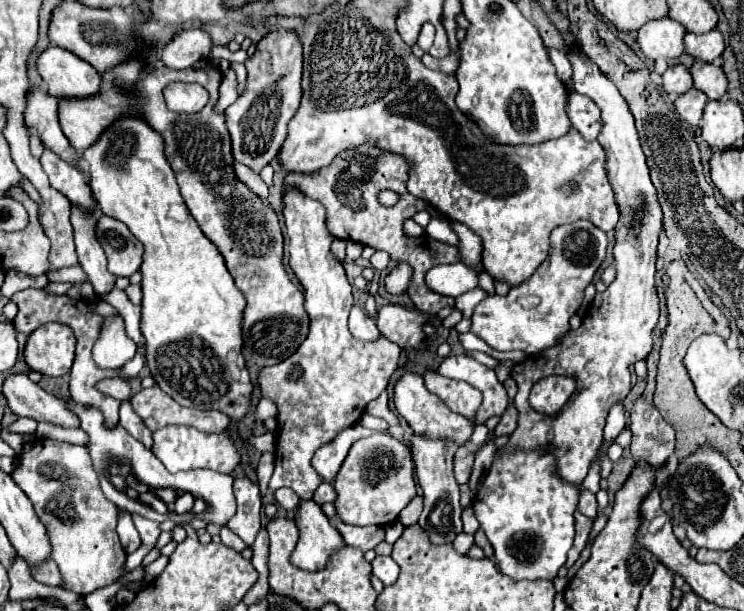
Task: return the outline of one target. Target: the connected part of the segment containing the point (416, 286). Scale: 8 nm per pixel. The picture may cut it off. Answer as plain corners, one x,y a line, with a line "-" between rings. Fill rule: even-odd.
364,144
362,148
342,152
330,166
320,168
312,174
290,172
284,178
284,188
294,184
296,188
302,188
302,192
306,192
306,196
322,202
326,208
326,216
328,216
328,220
326,220
328,230
336,238
360,242
360,244
372,246
376,250
386,250
394,262
410,262
414,268
414,278
412,278
412,286
410,286
408,294
418,310
436,314
440,308
444,308
448,304
452,306
454,298
432,292
426,286
424,276
430,268
434,268
438,264
460,262
460,254
458,254
458,248
430,240
428,236
420,236
416,240
404,236
402,222
406,218
412,218
414,212
420,212
426,208
426,202
422,198
416,198
406,190
406,176
408,176
408,164
402,160
402,156
394,156
394,154
388,154
388,152
382,152
378,148
-
380,190
394,190
400,196
398,206
382,208
382,204
378,202

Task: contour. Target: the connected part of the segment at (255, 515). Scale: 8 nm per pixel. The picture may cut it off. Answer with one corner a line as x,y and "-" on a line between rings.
242,476
242,478
236,478
234,482
234,496
236,496
238,510
228,520
226,526
250,546
260,530
260,510
262,510
260,488
256,482

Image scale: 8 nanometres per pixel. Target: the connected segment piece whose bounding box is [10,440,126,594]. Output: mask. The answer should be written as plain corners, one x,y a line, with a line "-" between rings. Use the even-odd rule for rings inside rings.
34,440
32,448
18,458
10,476
32,500
38,516
46,524
52,542
52,560
62,572
66,590
90,594
116,582
126,572
126,552
116,534
118,508
100,490
98,474
84,446
58,440

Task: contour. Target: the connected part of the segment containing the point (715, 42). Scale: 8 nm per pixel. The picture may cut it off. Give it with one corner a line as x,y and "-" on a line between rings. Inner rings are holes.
714,28
712,32
706,32
706,34
688,32
684,42
686,42
688,54
692,54
696,60
706,60
706,62
714,62
718,56
722,56
722,52
726,48
724,38
718,28

